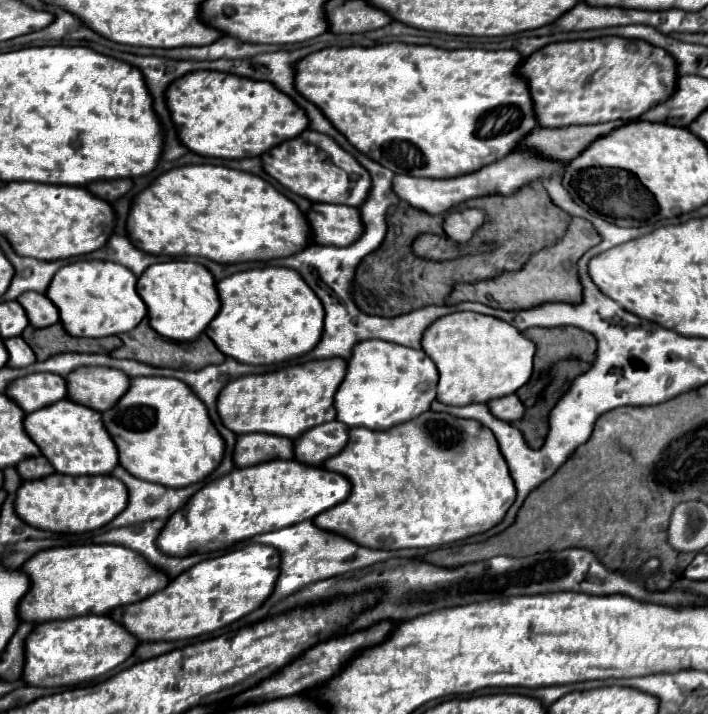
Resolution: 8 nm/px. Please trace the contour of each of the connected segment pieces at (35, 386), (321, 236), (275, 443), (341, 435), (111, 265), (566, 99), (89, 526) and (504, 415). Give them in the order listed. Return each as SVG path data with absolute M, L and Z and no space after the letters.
M39 372L11 382L5 394L29 414L63 400L67 396L67 382L59 374Z
M313 204L305 218L313 242L349 246L361 236L359 210L343 204Z
M243 434L235 444L235 466L255 466L273 458L293 458L293 440L275 434Z
M327 422L313 430L307 430L301 438L295 440L295 458L299 462L321 466L327 458L339 454L349 440L349 428L339 422Z
M77 260L67 264L55 274L47 296L59 308L61 322L71 336L103 338L123 334L147 316L147 306L137 294L137 276L117 262Z
M619 36L547 44L523 60L521 74L529 82L541 128L639 118L671 96L677 78L675 62L665 50Z
M51 474L39 480L23 482L17 500L15 500L15 512L21 520L27 524L51 530L51 532L89 532L97 530L105 524L109 524L121 510L125 508L125 502L129 502L129 492L125 490L123 482L117 482L117 478L109 476L65 476L65 474Z
M517 394L495 398L495 400L487 402L487 406L491 408L493 414L497 414L497 418L507 420L507 422L517 422L525 412L525 406L523 406L523 402L519 400Z

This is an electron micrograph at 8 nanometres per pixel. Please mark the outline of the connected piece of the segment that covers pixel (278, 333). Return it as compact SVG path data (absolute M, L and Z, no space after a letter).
M253 268L217 284L221 310L207 328L217 348L243 364L269 366L307 354L323 334L325 308L303 276L291 268Z

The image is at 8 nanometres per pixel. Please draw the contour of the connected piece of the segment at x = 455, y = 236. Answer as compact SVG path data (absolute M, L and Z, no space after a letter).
M461 210L457 214L445 216L445 234L455 242L467 242L483 222L483 210Z

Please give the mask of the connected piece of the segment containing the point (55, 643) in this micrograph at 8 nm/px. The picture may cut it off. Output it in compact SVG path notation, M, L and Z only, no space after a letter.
M109 616L101 618L69 618L69 622L43 622L27 636L27 662L23 682L29 686L75 686L93 680L121 662L125 662L135 648L137 638Z

